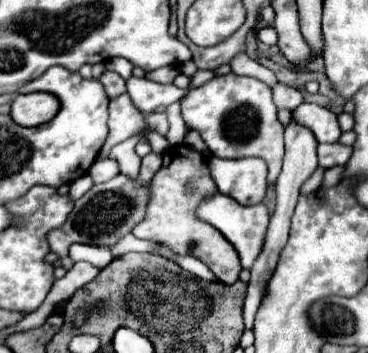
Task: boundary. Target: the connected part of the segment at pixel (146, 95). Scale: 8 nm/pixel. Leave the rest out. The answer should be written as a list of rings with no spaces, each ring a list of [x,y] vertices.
[[[131,77],[127,81],[127,93],[133,101],[133,105],[141,111],[141,113],[153,113],[157,107],[161,105],[171,105],[177,99],[181,99],[187,89],[179,89],[175,85],[161,85],[155,83],[151,79],[139,79],[139,77]]]

